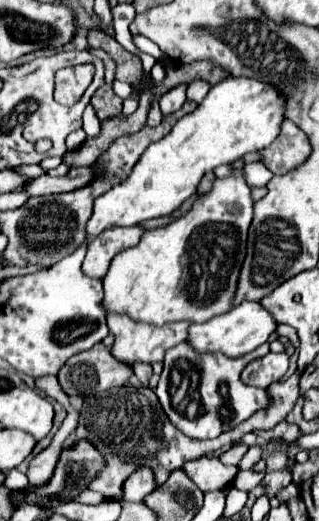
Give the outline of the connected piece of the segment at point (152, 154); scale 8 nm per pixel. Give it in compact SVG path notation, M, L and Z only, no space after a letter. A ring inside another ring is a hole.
M226 78L220 84L212 86L208 96L198 104L196 110L184 114L176 126L160 138L152 142L138 162L134 165L128 178L122 183L114 184L104 194L94 200L94 214L88 220L88 234L98 236L106 228L114 226L134 226L150 218L170 216L176 212L184 200L196 194L196 188L206 172L214 170L220 164L232 164L246 152L256 152L258 148L266 148L280 132L280 122L284 118L284 98L276 92L276 88L254 80L254 78Z

